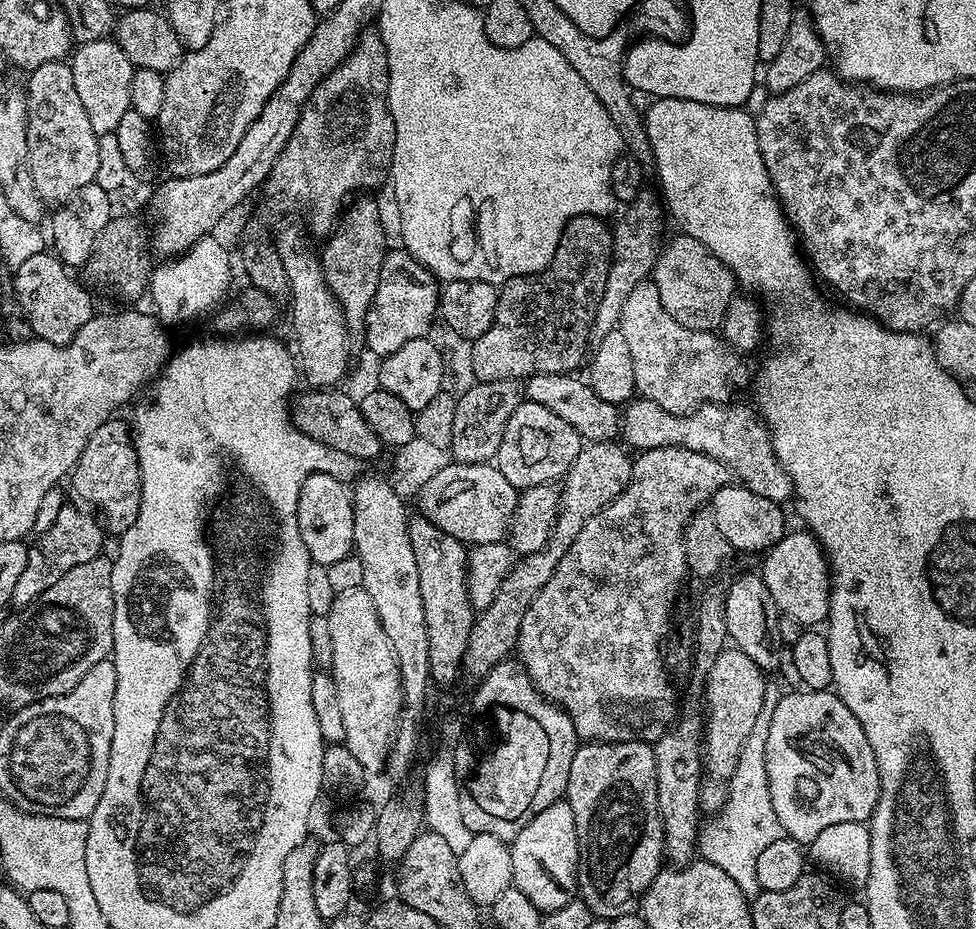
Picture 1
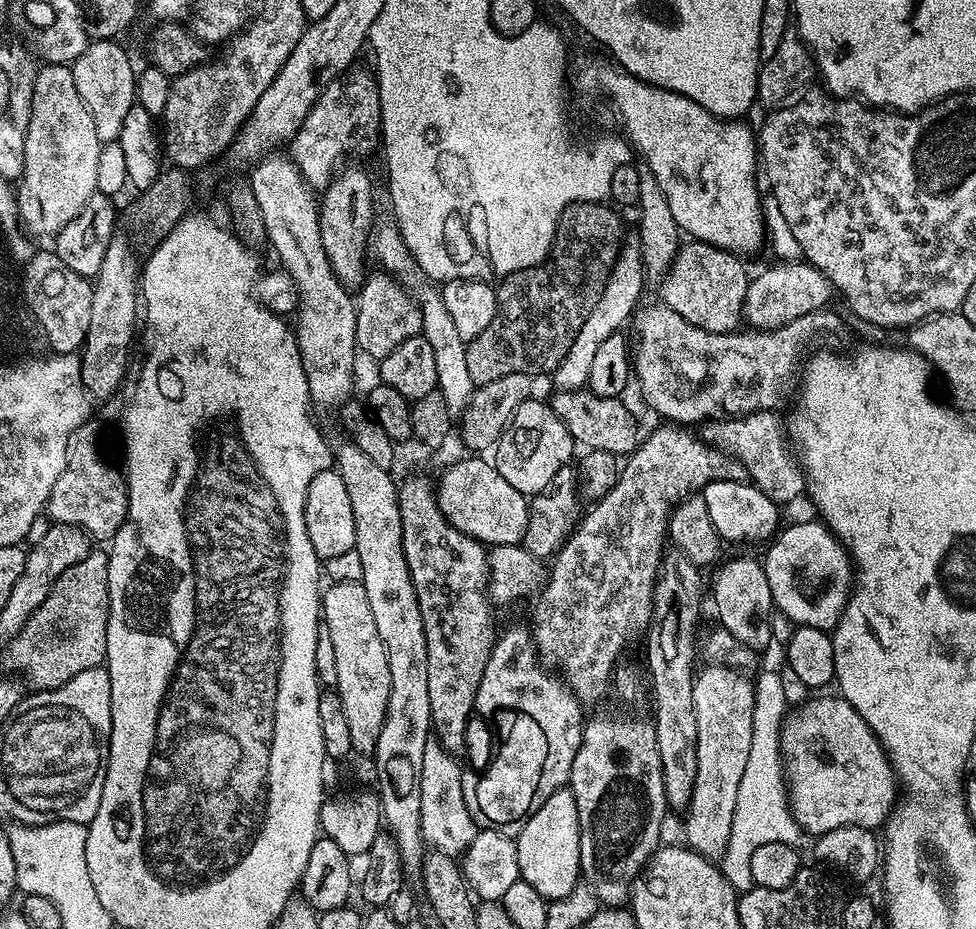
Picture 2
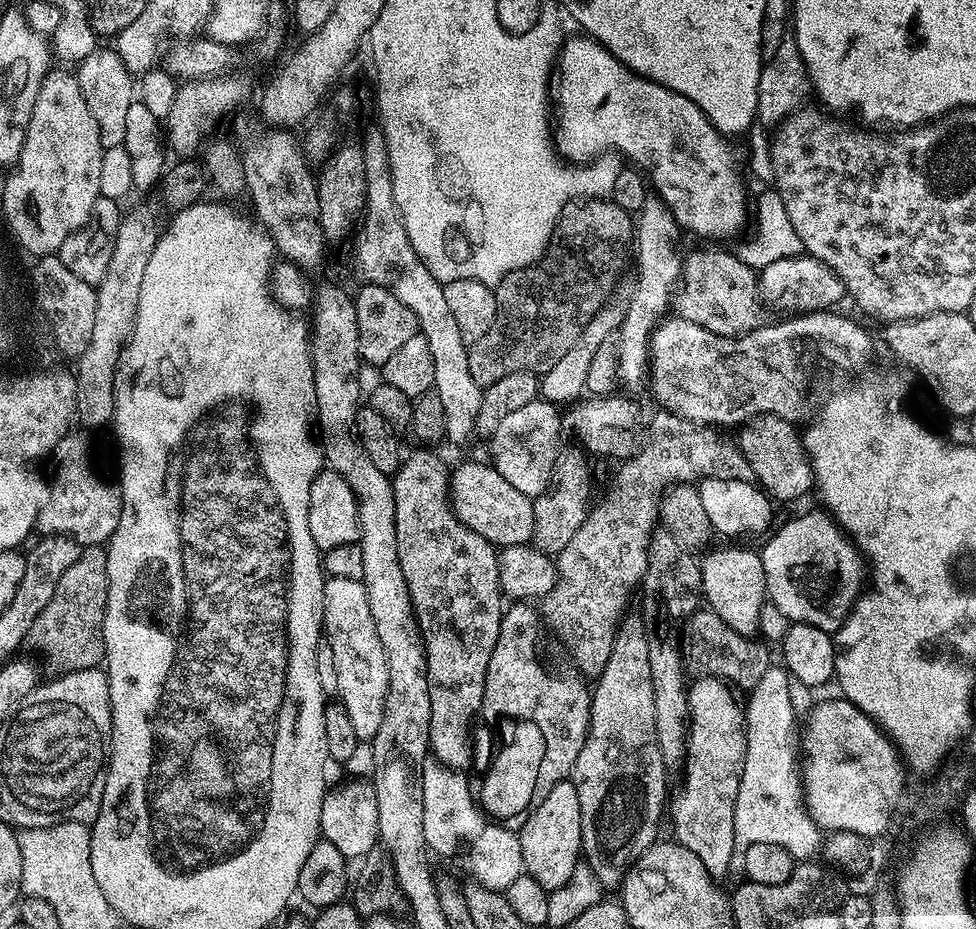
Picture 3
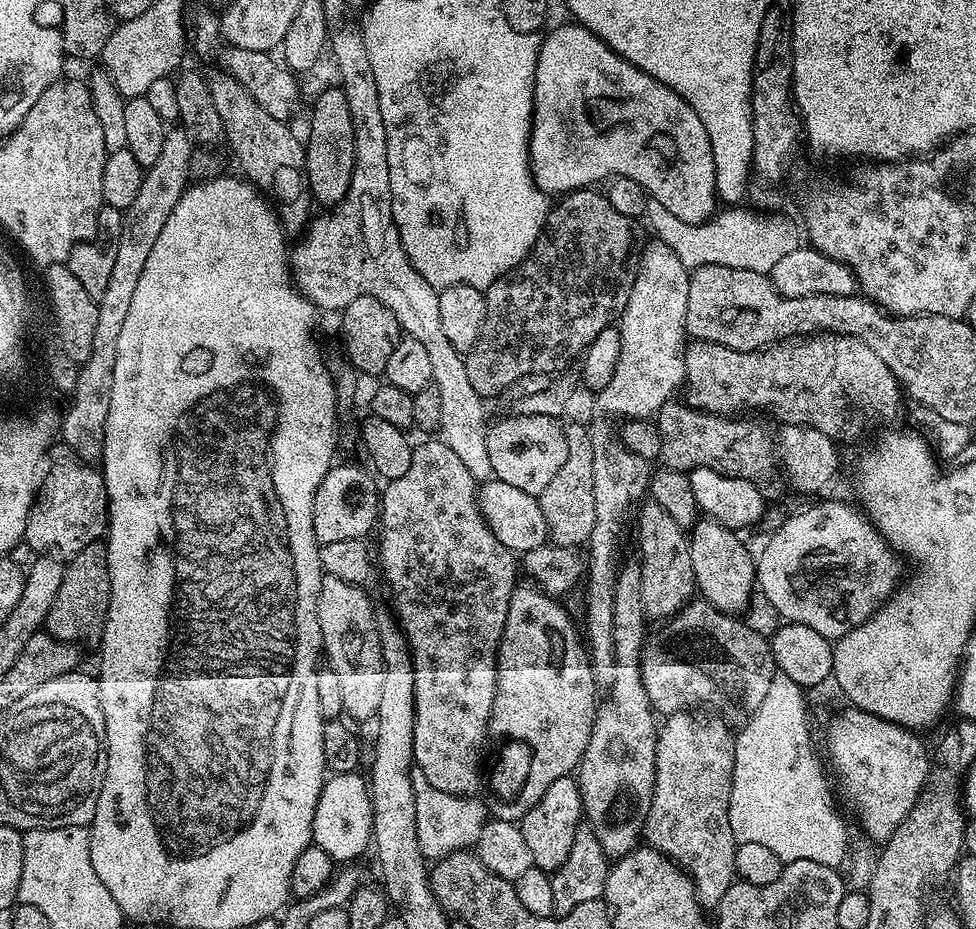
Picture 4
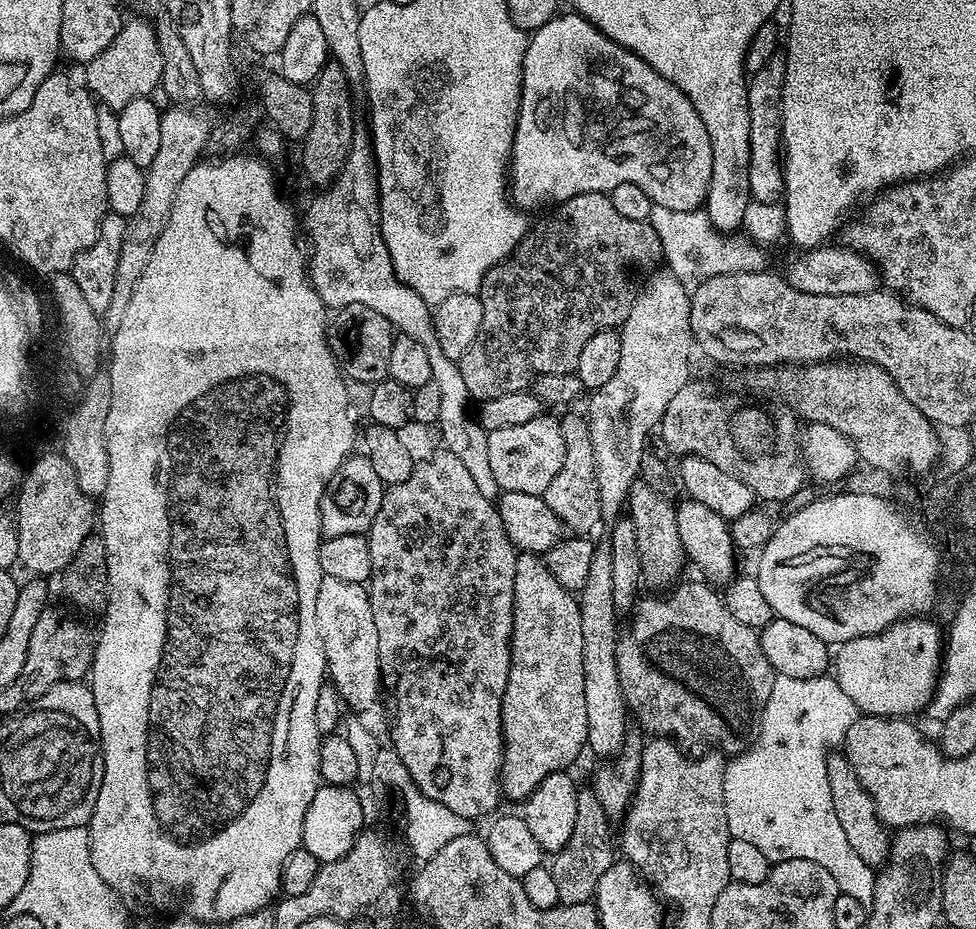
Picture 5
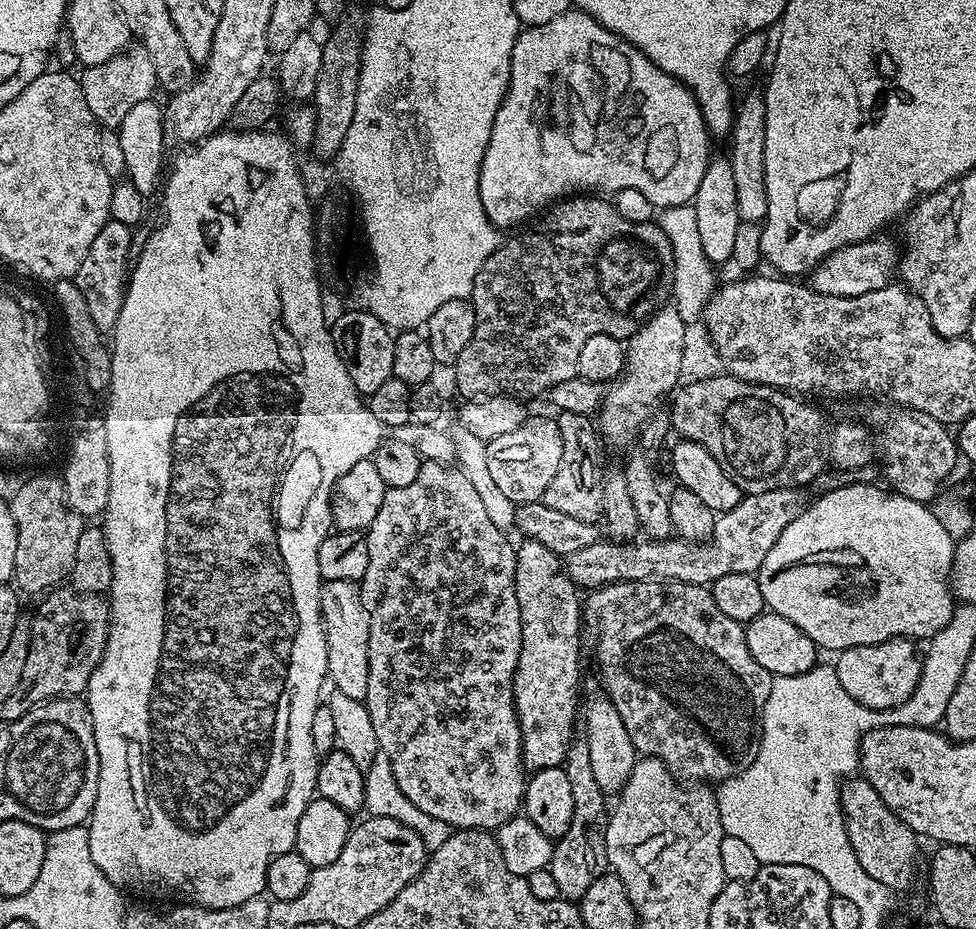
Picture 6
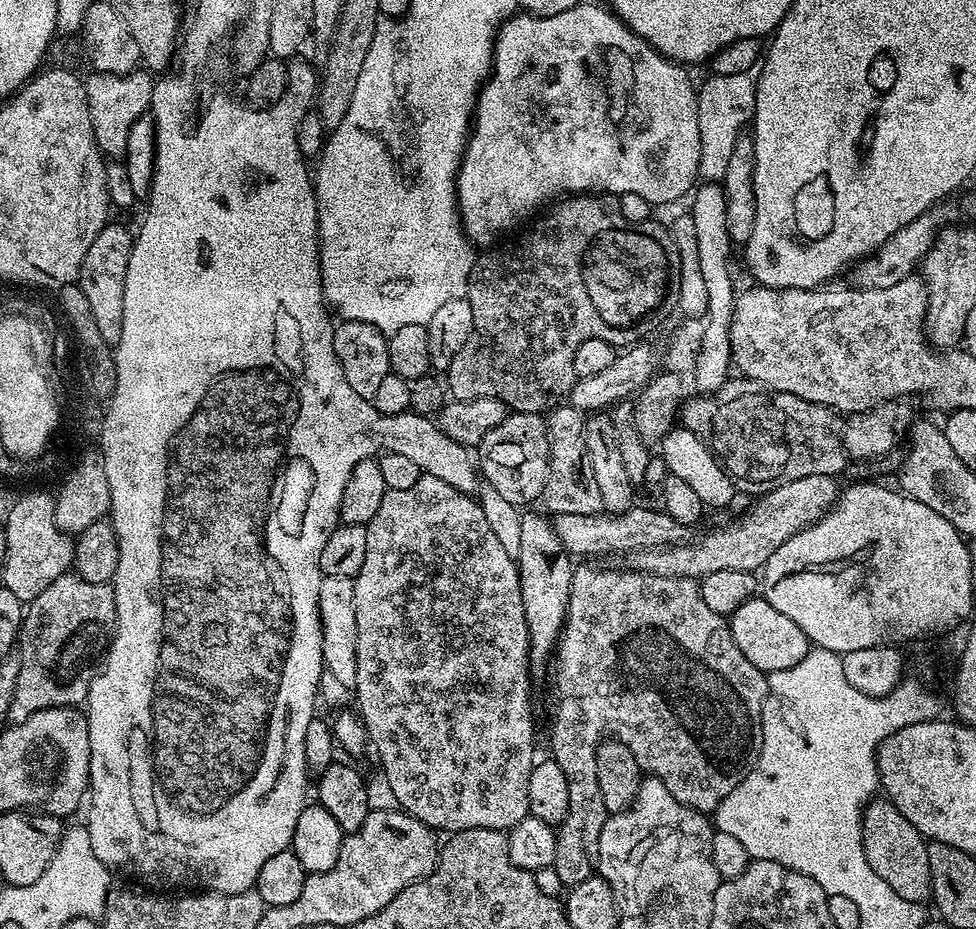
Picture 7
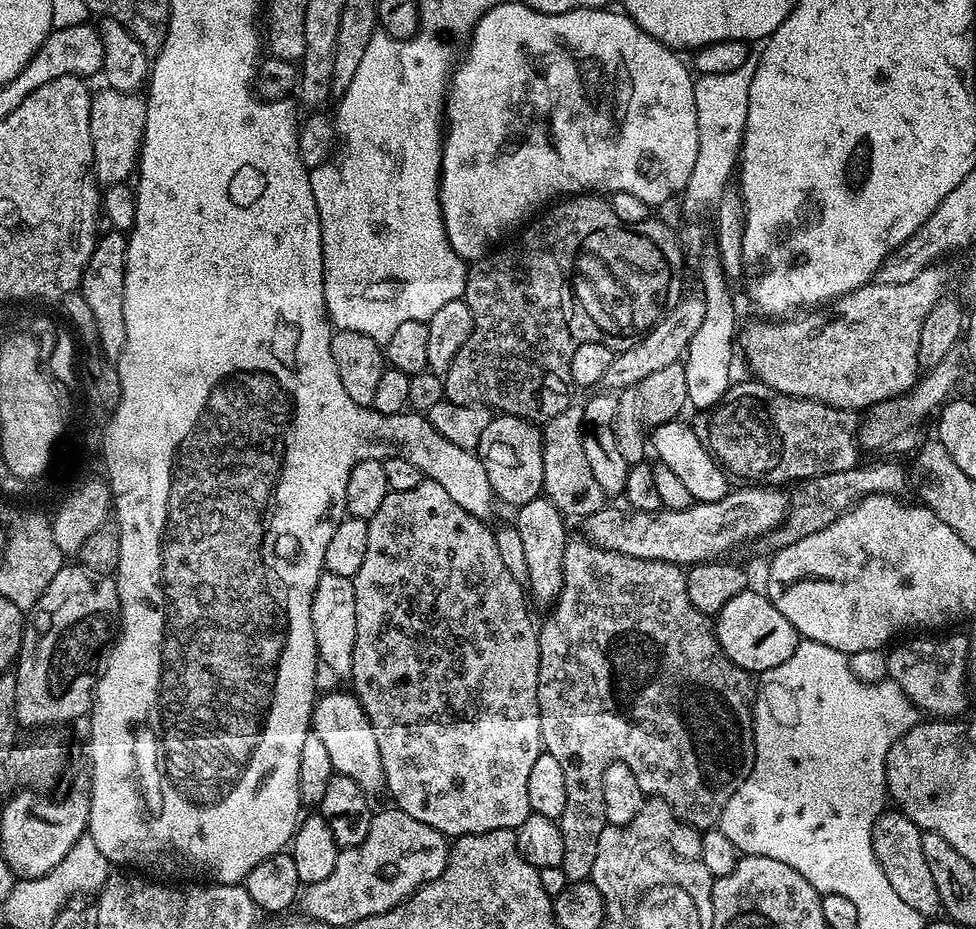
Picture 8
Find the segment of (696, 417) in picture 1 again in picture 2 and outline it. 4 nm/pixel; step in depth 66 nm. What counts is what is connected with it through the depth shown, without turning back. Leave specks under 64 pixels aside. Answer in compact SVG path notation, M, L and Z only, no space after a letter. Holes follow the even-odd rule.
M775 411L751 412L749 416L734 416L710 420L698 428L698 435L706 444L713 444L746 466L748 480L764 491L777 506L785 506L806 492L804 470L790 451L785 425Z

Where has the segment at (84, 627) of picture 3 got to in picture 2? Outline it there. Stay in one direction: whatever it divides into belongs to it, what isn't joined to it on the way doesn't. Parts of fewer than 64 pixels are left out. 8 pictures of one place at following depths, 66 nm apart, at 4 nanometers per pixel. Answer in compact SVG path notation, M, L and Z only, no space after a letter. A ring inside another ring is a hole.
M93 547L82 558L82 562L74 562L70 570L66 570L54 582L50 594L46 594L46 602L30 614L26 626L18 630L18 634L3 645L5 673L21 672L23 683L32 690L47 690L57 688L74 674L82 674L82 670L101 667L106 660L106 626L108 625L108 607L110 606L110 570L108 569L108 554L103 547Z

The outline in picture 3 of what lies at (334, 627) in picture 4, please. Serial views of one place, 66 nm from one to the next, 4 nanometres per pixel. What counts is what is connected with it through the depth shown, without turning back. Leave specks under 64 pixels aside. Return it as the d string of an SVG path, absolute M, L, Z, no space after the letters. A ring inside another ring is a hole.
M334 578L324 581L323 635L332 651L334 670L338 674L338 700L350 714L354 734L362 742L371 742L382 726L382 710L386 702L386 654L382 642L378 642L378 630L374 630L374 618L370 615L370 598L363 580Z

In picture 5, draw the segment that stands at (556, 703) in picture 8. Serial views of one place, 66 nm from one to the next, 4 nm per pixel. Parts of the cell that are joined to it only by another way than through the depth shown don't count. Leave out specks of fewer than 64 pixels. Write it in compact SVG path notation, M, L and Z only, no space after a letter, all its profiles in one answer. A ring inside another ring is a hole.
M699 582L700 584L684 583L677 583L675 587L663 594L648 594L652 596L646 597L645 600L644 597L637 599L630 612L632 621L629 622L628 629L625 632L623 629L619 633L616 642L616 665L618 666L620 688L624 692L624 702L628 705L631 715L633 717L635 715L640 716L641 726L646 731L653 732L656 736L664 736L656 738L671 738L677 745L679 745L678 743L713 744L716 747L713 749L719 750L725 757L731 758L741 752L748 751L752 747L752 741L758 731L760 716L770 698L770 690L774 686L776 676L770 662L766 662L766 654L762 654L757 629L738 622L738 618L734 618L734 614L730 614L730 610L726 610L723 595L715 587L704 582ZM584 786L577 791L578 815L574 821L574 830L570 842L562 846L560 852L551 857L550 867L554 882L558 885L558 898L561 904L586 904L595 897L598 878L610 870L614 863L614 832L608 829L610 818L602 810L596 792L591 786Z

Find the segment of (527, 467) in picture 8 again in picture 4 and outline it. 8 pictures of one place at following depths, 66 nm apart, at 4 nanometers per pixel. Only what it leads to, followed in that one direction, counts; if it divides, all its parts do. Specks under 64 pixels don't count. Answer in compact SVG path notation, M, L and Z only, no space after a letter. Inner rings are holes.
M509 414L488 429L486 450L490 450L490 466L493 477L502 482L510 482L517 490L539 498L542 490L550 486L554 474L566 462L565 425L555 416L518 416Z

